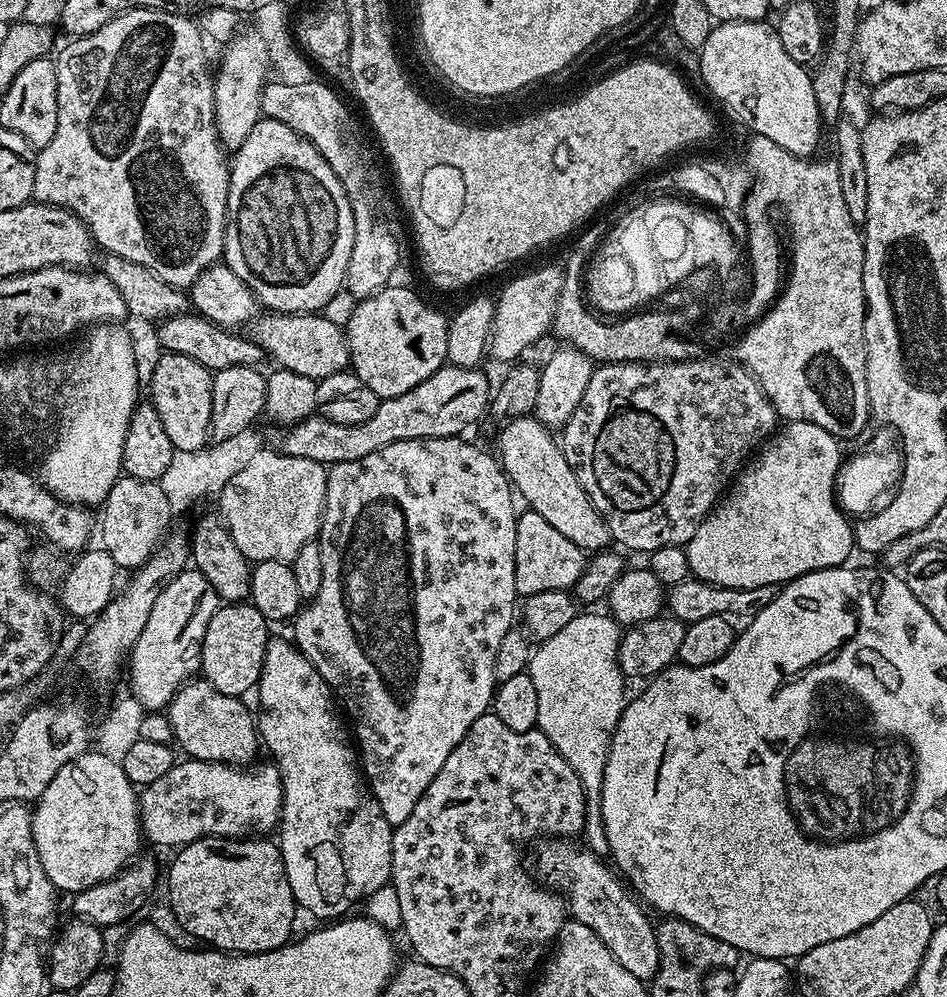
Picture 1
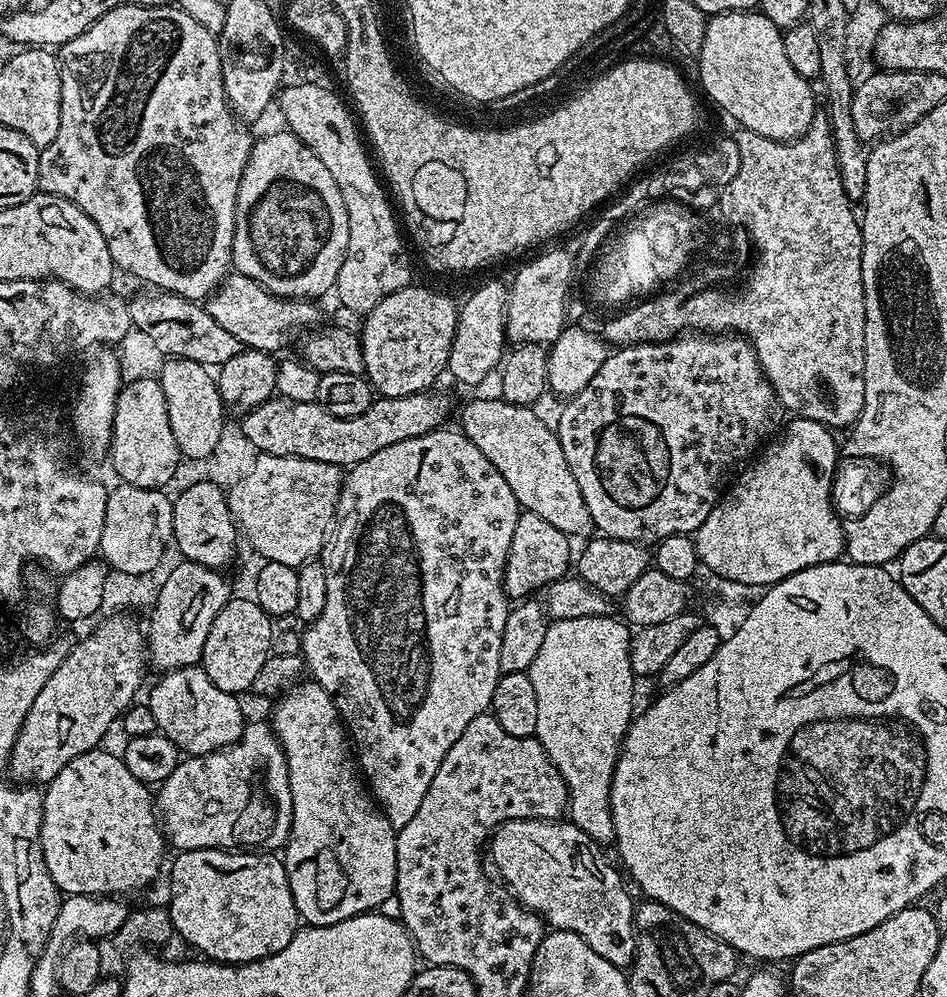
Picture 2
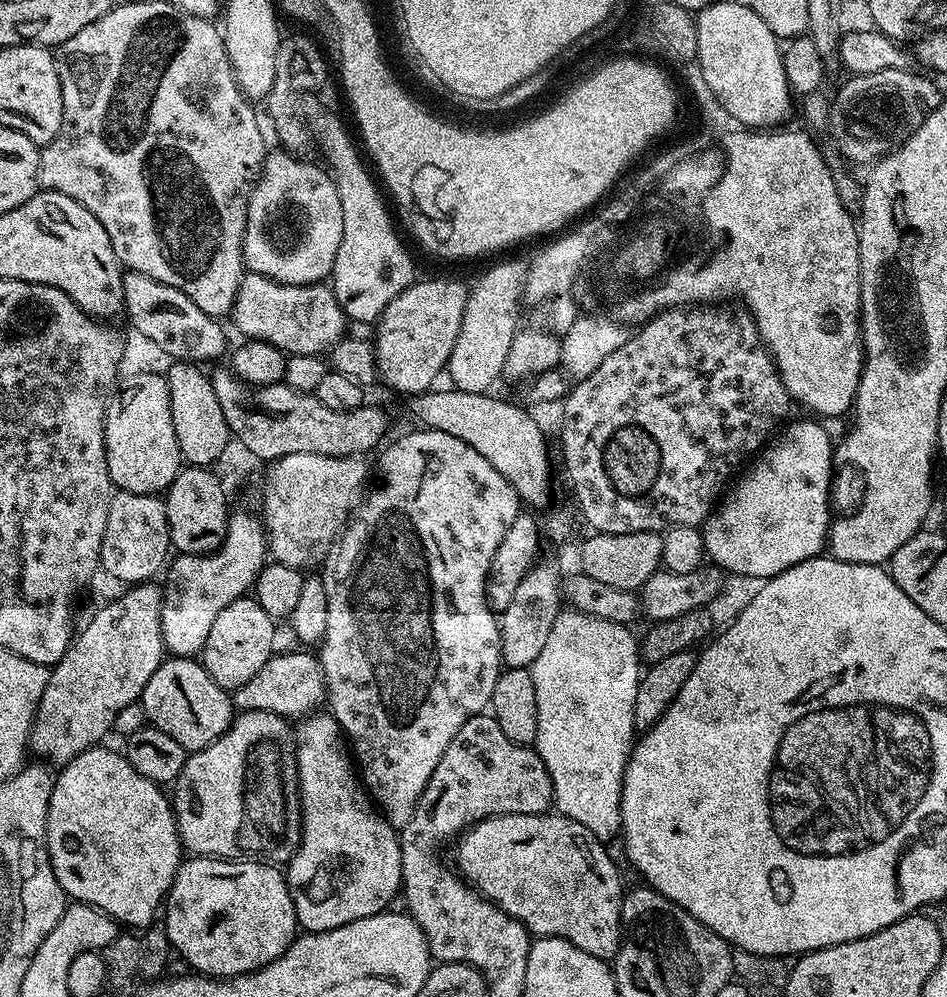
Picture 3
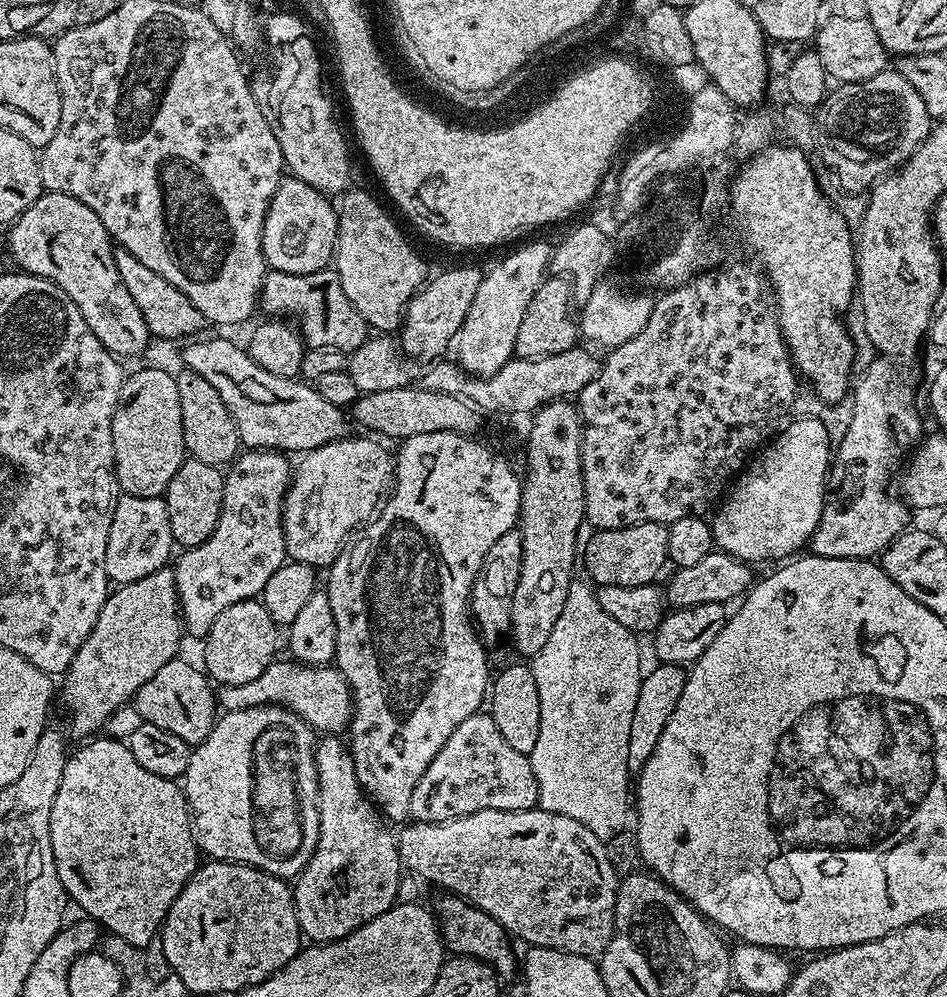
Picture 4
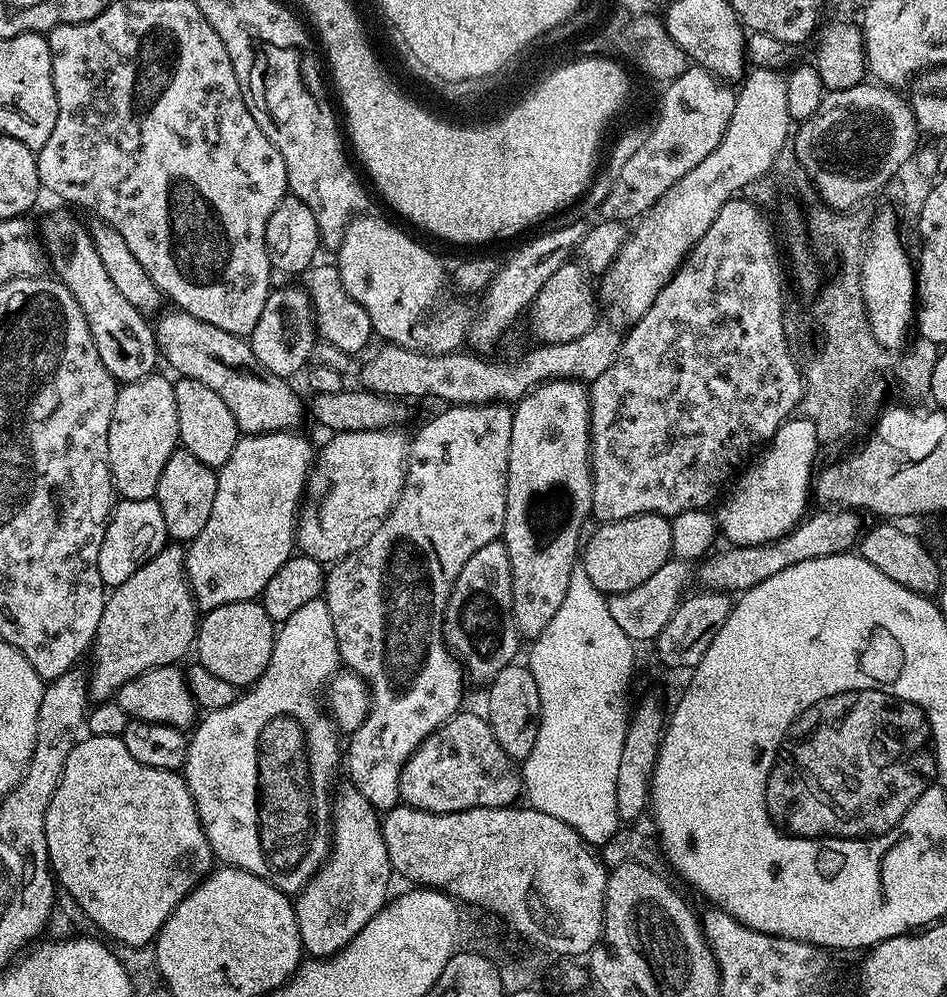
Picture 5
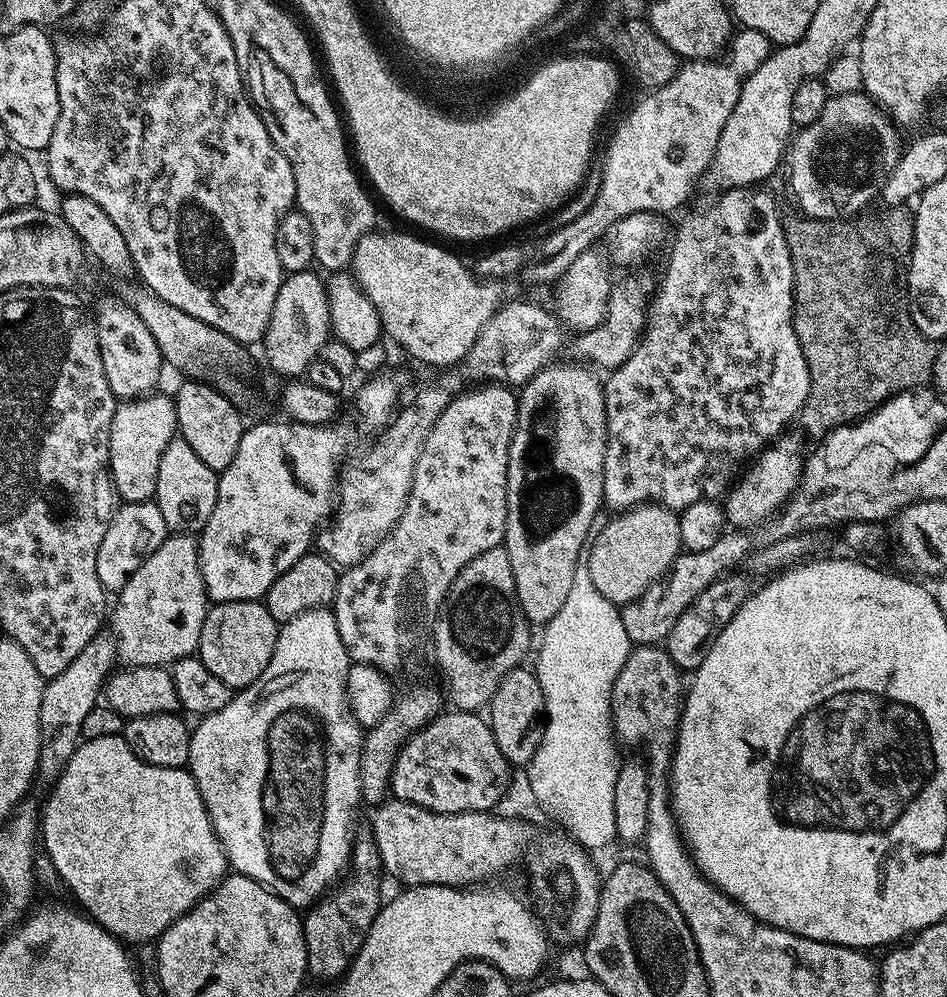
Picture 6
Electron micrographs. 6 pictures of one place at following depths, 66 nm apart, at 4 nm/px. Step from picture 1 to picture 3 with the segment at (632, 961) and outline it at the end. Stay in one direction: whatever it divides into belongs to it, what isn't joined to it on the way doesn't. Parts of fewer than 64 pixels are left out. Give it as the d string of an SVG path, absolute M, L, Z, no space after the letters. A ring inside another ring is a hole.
M506 814L505 816L491 816L472 825L467 832L463 833L455 841L454 847L456 847L455 871L463 876L480 895L484 896L492 904L497 904L506 914L510 914L510 918L522 922L522 926L528 929L533 937L553 936L554 938L562 938L566 942L578 946L578 950L586 950L586 954L594 954L594 958L605 962L611 961L615 957L616 951L619 950L622 943L620 905L626 895L626 888L620 885L620 872L616 869L616 864L612 861L611 854L604 849L607 847L597 836L590 834L590 830L586 830L586 826L582 826L582 822L574 822L570 818L559 814L541 814L539 816L534 814Z

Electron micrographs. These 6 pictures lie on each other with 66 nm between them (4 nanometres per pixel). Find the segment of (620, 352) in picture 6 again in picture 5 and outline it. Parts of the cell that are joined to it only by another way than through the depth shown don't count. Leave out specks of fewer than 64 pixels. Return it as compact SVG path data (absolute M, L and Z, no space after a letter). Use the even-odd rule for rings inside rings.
M604 322L597 323L582 338L574 342L540 344L533 352L525 354L521 360L513 362L509 368L491 364L488 358L473 354L468 350L447 352L442 356L430 356L425 352L415 352L397 344L381 343L380 349L360 368L361 389L376 392L380 396L408 398L404 396L437 396L448 406L458 404L499 404L515 406L529 392L533 392L547 380L597 380L620 353L621 333L608 332Z

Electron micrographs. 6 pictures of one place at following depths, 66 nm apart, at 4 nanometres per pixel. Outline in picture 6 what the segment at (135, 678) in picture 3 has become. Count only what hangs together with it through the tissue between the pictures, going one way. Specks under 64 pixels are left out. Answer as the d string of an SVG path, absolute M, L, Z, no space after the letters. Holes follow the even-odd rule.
M170 534L120 588L115 597L116 609L110 612L110 631L116 639L116 658L121 665L171 666L199 649L202 622L210 607L198 562L199 549L195 535Z

